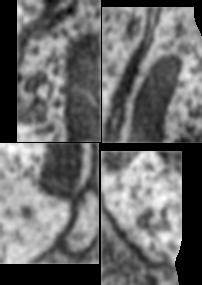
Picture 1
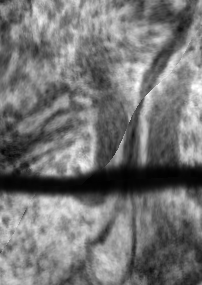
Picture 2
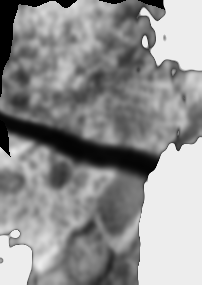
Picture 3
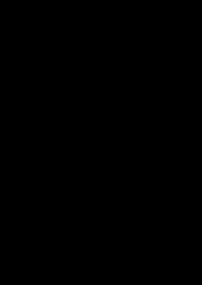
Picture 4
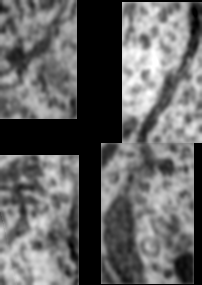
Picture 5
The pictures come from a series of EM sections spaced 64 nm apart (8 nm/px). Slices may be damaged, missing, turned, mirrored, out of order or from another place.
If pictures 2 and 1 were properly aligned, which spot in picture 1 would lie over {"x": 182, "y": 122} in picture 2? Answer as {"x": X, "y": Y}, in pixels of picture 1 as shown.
{"x": 169, "y": 107}

